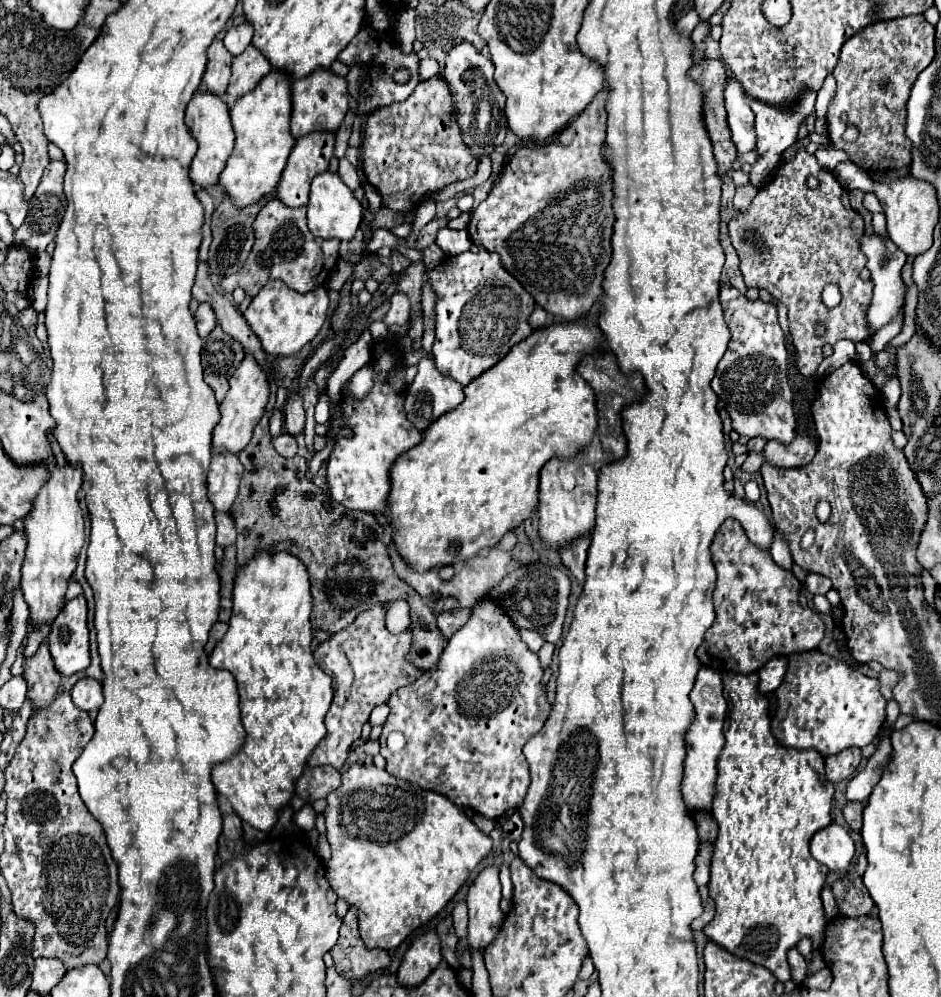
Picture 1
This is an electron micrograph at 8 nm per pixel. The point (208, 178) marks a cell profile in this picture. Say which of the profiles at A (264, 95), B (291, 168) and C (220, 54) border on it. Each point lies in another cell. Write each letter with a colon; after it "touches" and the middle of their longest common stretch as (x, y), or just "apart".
A: touches (234, 142)
B: apart
C: touches (216, 94)

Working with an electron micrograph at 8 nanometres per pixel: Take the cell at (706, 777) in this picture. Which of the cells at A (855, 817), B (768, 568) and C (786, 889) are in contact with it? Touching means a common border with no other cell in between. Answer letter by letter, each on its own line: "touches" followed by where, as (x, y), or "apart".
A: apart
B: touches (711, 667)
C: touches (723, 739)

